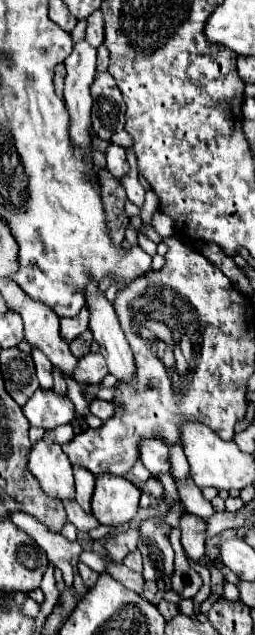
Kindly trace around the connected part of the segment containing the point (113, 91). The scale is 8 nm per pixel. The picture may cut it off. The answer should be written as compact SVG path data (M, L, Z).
M98 71L92 83L92 127L100 139L110 139L112 133L124 129L124 111L120 89L108 71Z

